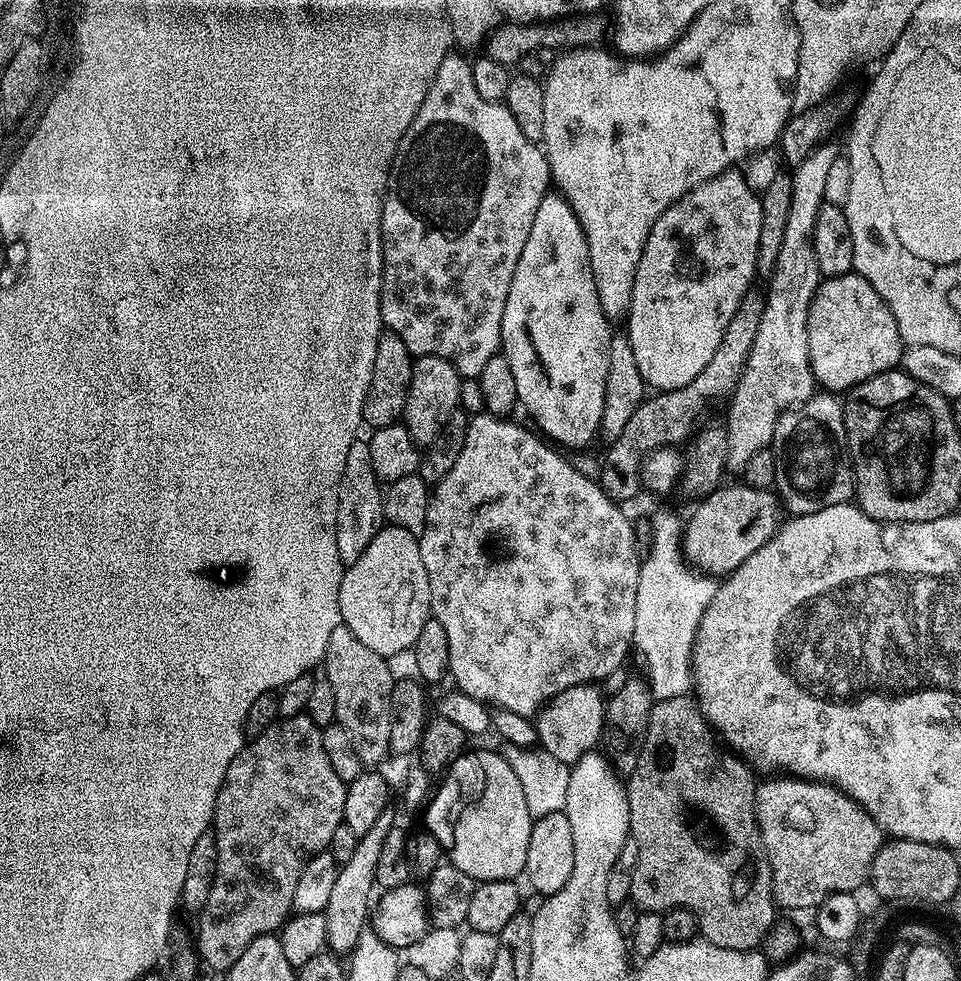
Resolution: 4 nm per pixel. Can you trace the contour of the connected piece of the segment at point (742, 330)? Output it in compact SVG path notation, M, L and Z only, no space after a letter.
M748 291L742 302L738 302L738 310L734 310L734 318L730 318L730 326L726 326L726 334L722 334L722 342L718 342L718 350L714 350L706 370L702 370L694 382L678 390L649 395L638 406L638 410L630 414L630 422L622 426L622 434L615 436L609 443L612 445L604 456L604 465L598 475L600 489L609 498L617 502L634 499L642 492L641 474L646 457L660 448L682 443L711 404L719 400L727 401L731 397L744 373L750 346L754 346L754 337L758 335L758 322L762 322L766 296L763 291L756 291Z

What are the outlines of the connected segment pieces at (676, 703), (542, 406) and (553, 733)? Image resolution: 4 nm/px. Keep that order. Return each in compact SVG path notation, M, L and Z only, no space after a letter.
M685 694L665 700L656 700L653 703L646 730L646 742L642 746L638 766L634 766L632 775L626 780L628 813L630 814L628 831L631 839L635 840L638 846L638 858L632 871L631 903L635 904L637 909L661 914L667 912L669 908L688 908L696 915L699 935L709 944L726 950L742 950L743 952L759 949L778 920L776 919L778 905L772 894L772 867L768 861L768 852L764 848L764 839L760 836L760 827L756 821L756 785L758 780L752 775L754 775L753 769L741 757L721 747L714 735L712 725L705 720L699 703L691 695Z
M546 195L538 206L538 214L534 214L534 226L530 226L530 238L526 238L522 258L518 258L518 266L514 266L510 294L506 294L506 310L502 310L500 346L514 374L519 407L524 407L532 415L537 424L535 427L549 441L557 440L552 442L565 444L568 448L584 448L595 438L596 432L598 436L601 431L613 334L613 325L598 298L598 286L594 282L582 226L563 196Z
M595 683L570 686L570 690L562 690L562 694L549 701L535 717L539 747L554 754L558 762L569 766L577 764L601 743L606 731L606 696L596 688L599 687Z

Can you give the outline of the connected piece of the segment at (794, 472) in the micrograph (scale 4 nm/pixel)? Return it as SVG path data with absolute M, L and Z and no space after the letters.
M813 395L811 400L780 415L770 447L776 459L774 488L789 513L805 516L853 499L852 455L848 452L844 410L835 395Z

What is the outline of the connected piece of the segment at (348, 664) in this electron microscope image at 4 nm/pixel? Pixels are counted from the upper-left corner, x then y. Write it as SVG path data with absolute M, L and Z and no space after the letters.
M343 622L336 627L334 634L330 634L330 642L326 642L322 665L334 690L337 706L335 723L342 725L350 734L354 750L364 766L380 766L384 755L390 752L390 698L394 675L388 664L391 663L385 657L374 654L370 646L358 642Z

